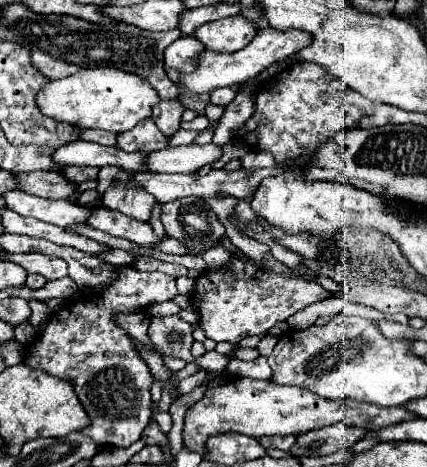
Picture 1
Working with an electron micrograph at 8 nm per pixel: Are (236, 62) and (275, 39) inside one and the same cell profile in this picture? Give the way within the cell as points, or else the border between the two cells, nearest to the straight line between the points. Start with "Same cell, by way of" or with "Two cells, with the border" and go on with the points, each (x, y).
Same cell, by way of (244, 54), (261, 54), (271, 48)

